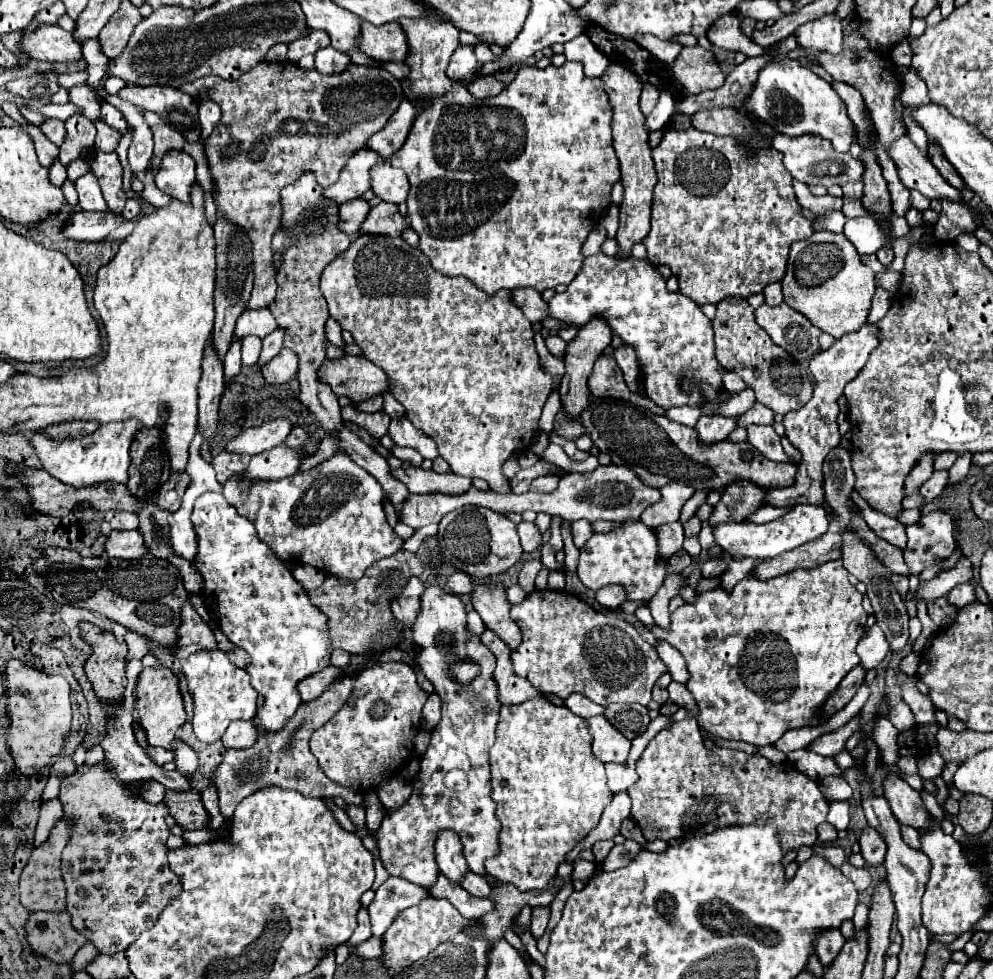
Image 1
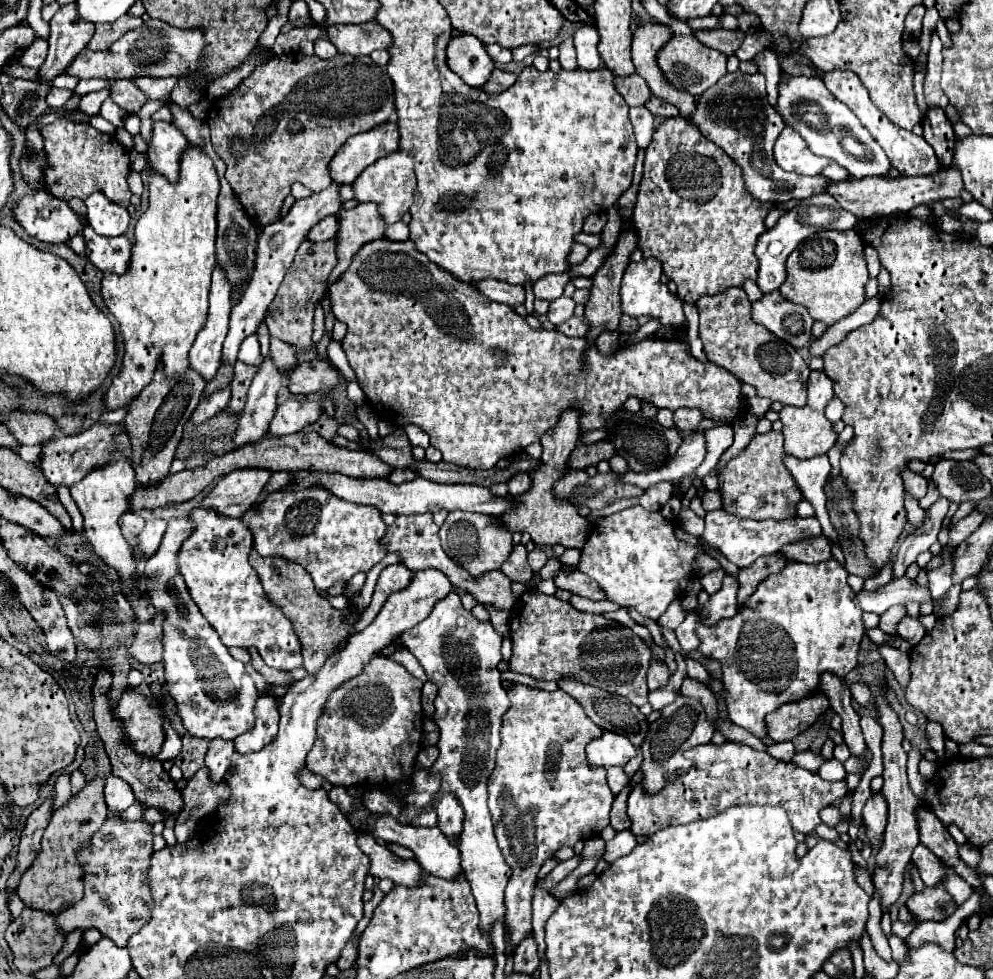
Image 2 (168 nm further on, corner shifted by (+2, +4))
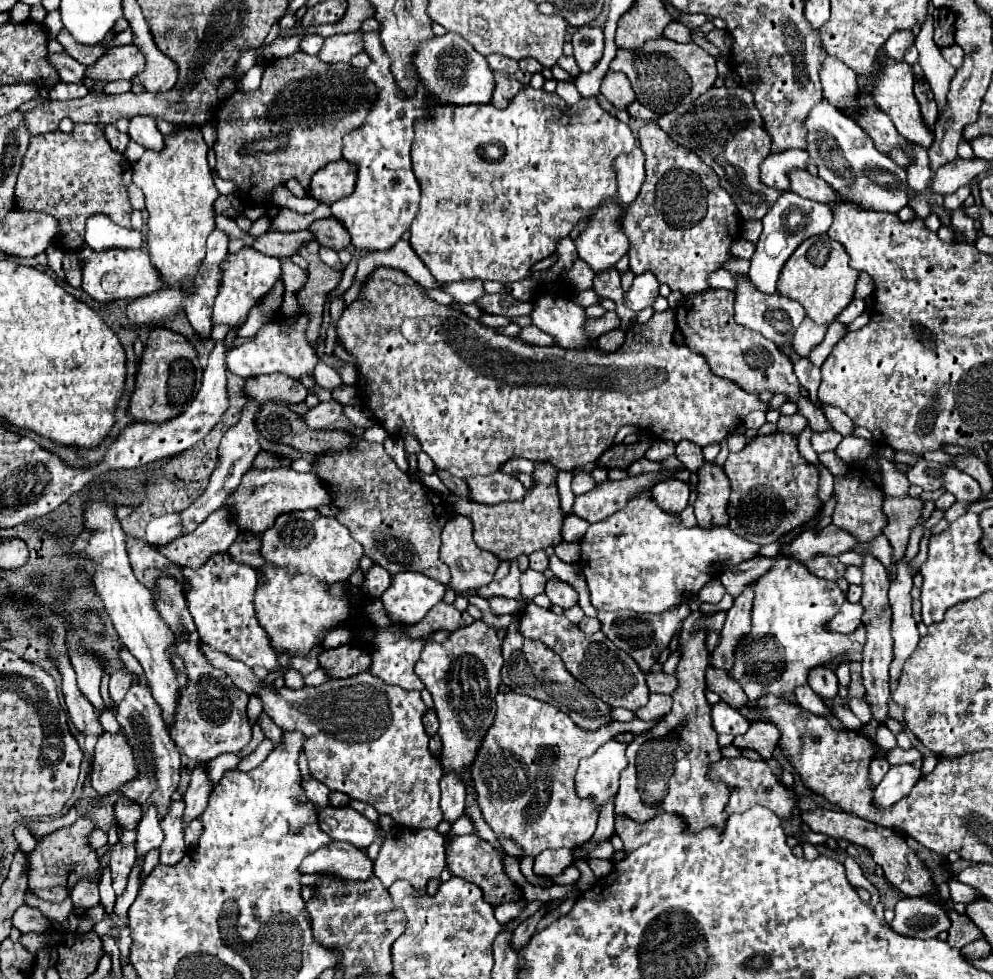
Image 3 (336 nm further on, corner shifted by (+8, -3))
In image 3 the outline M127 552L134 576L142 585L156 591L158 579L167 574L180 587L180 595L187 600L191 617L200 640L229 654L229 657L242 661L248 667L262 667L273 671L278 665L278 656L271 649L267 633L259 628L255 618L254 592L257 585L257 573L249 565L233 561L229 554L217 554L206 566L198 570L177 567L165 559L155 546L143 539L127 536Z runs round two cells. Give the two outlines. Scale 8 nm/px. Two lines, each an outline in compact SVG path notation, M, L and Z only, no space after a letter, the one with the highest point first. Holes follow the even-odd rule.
M127 536L127 552L130 560L130 566L134 576L142 585L150 589L150 592L156 591L158 579L167 574L171 580L175 580L180 587L180 595L188 595L188 582L181 567L177 567L171 561L165 559L155 546L150 546L143 539Z
M217 554L206 566L198 570L182 568L188 582L188 595L184 597L200 640L242 661L248 667L262 667L273 671L278 665L278 656L271 649L267 633L259 628L255 618L254 592L257 573L249 565L233 561L229 554Z

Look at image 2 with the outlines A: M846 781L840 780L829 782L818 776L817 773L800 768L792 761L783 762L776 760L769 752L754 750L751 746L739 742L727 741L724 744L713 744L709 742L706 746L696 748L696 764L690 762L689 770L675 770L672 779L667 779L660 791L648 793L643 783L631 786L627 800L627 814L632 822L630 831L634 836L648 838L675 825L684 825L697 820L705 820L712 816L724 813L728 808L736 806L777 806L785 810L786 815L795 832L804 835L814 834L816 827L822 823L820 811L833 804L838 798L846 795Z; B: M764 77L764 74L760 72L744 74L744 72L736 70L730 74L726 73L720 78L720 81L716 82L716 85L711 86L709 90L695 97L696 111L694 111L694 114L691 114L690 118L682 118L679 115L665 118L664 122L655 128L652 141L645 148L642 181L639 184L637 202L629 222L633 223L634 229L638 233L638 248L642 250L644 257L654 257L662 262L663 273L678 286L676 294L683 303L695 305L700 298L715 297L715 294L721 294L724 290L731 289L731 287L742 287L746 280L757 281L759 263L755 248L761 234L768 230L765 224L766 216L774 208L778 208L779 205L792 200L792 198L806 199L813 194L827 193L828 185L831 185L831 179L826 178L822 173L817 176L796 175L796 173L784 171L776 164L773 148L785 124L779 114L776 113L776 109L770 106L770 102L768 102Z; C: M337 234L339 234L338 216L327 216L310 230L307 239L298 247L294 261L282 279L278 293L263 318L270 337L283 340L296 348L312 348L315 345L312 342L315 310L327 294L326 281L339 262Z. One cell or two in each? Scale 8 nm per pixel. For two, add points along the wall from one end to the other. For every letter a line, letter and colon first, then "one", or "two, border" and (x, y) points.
A: one
B: two, border (687, 118), (741, 168), (744, 186), (754, 197), (762, 201), (776, 201), (779, 204)
C: two, border (306, 239), (312, 241), (335, 239)

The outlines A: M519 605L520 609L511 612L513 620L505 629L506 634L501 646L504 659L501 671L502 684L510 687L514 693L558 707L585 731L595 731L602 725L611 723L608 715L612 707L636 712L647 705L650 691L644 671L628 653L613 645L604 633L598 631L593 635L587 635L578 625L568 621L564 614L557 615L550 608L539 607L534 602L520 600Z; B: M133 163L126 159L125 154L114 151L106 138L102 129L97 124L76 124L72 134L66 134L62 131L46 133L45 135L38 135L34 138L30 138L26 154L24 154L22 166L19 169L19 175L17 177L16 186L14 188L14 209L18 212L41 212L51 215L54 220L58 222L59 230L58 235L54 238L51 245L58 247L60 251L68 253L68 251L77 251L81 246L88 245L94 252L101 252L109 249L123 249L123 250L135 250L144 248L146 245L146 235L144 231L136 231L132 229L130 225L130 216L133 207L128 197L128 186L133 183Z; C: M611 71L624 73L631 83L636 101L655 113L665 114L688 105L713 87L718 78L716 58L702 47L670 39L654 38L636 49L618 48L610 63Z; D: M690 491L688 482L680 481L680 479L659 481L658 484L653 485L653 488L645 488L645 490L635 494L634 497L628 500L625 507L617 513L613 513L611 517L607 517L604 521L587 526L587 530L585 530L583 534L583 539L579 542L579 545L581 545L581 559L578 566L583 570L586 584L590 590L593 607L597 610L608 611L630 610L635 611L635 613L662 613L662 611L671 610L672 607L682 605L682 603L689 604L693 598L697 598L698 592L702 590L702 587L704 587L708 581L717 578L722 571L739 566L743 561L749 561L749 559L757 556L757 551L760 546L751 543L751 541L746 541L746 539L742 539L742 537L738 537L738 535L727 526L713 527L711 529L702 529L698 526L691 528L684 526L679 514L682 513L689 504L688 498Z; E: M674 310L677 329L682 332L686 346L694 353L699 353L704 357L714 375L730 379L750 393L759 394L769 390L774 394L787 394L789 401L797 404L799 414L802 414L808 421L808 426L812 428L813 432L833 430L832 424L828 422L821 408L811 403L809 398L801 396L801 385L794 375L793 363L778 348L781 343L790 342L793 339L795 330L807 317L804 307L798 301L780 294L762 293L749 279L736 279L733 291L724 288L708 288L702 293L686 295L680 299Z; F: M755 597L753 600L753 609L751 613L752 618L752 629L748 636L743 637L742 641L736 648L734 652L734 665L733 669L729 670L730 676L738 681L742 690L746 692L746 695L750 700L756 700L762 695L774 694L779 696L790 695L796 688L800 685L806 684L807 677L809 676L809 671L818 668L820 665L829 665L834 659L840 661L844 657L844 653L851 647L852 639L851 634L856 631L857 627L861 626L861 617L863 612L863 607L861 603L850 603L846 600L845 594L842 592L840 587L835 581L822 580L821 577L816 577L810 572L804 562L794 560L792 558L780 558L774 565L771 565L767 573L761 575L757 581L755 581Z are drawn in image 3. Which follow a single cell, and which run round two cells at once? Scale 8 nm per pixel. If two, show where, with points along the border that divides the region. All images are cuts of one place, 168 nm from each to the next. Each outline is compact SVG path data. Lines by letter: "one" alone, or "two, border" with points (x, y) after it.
A: two, border (527, 602), (520, 614), (521, 634), (539, 639), (551, 648), (575, 678), (611, 707)
B: two, border (131, 228), (114, 223), (105, 214), (91, 215), (85, 223), (85, 244)
C: one
D: two, border (652, 488), (651, 495), (653, 500), (663, 510), (678, 515)
E: two, border (733, 291), (733, 318), (747, 328), (756, 330), (777, 346)
F: two, border (845, 599), (824, 626), (832, 632), (846, 634), (849, 637)

